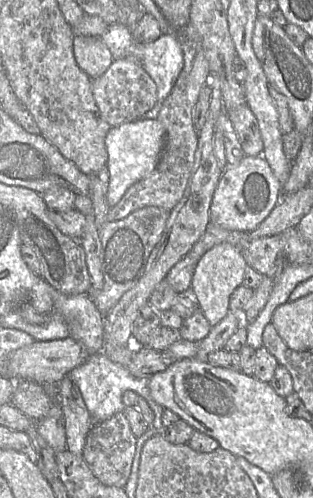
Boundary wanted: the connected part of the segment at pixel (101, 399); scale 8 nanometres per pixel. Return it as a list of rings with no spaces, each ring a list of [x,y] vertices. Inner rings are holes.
[[[102,353],[89,356],[81,366],[71,370],[67,376],[80,390],[93,420],[93,425],[109,419],[114,414],[123,412],[126,409],[122,401],[122,395],[125,391],[131,390],[142,397],[144,396],[143,384],[140,384],[140,378],[134,377],[127,368],[112,362]]]

